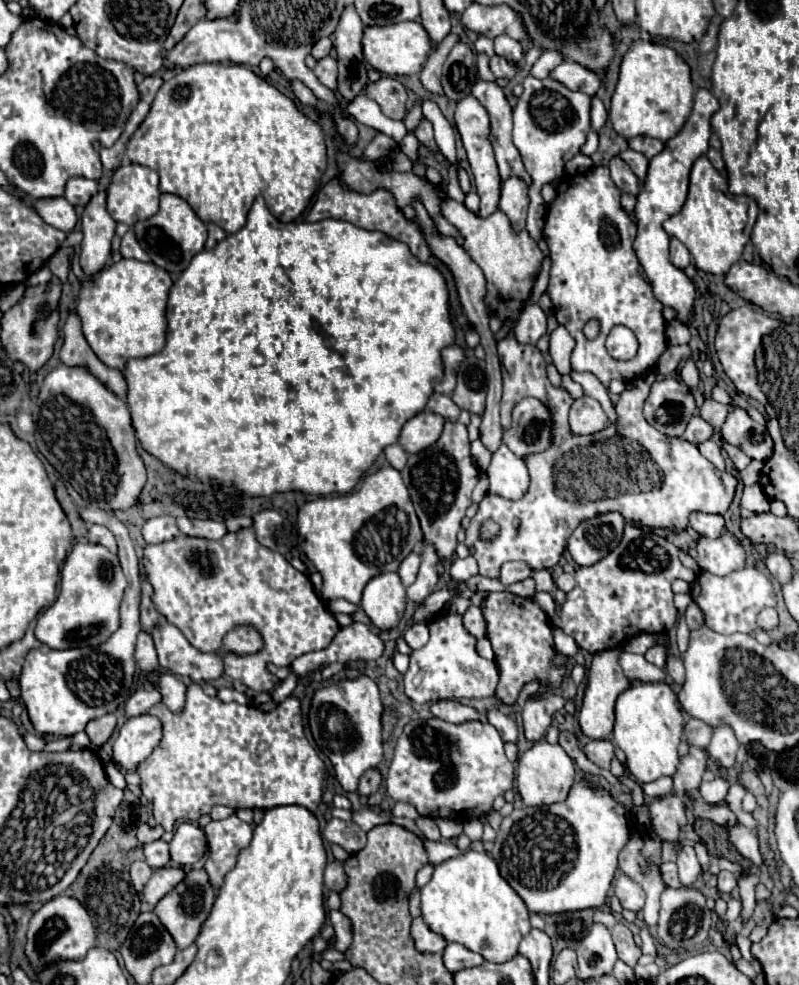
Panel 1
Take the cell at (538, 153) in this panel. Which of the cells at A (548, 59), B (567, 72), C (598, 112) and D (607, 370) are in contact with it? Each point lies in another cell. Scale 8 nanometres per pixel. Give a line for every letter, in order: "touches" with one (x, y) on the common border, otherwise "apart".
A: touches (537, 77)
B: touches (569, 88)
C: touches (590, 114)
D: touches (544, 221)

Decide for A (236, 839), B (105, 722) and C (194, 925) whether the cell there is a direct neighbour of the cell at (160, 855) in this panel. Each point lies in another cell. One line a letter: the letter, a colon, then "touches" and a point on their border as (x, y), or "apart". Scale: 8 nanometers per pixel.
A: apart
B: apart
C: apart

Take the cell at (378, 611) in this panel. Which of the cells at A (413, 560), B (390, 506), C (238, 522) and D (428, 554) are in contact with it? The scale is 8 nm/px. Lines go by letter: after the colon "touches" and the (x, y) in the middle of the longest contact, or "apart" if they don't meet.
A: touches (400, 580)
B: touches (369, 581)
C: apart
D: touches (406, 596)

